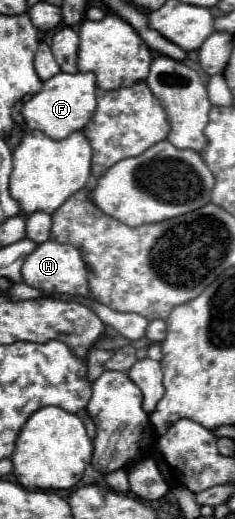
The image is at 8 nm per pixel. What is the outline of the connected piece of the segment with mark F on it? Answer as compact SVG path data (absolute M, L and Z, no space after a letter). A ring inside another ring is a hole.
M58 73L52 79L48 79L48 87L44 87L40 93L36 93L30 101L22 107L22 117L28 129L38 129L46 137L60 141L66 139L70 133L82 131L86 123L92 119L92 113L96 109L96 81L94 73Z

